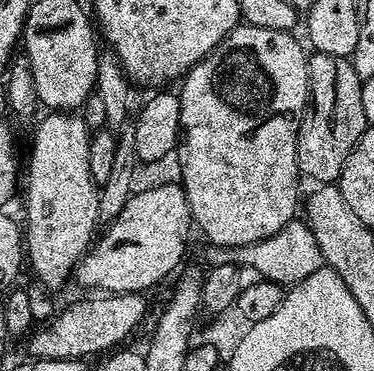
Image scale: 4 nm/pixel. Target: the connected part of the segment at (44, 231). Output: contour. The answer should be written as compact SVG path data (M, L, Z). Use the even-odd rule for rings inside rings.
M48 111L44 113L45 117L36 125L36 134L32 137L32 154L29 155L28 161L26 157L26 177L28 173L28 225L26 221L26 265L32 268L32 273L37 282L40 282L49 291L56 291L63 287L67 281L73 276L74 270L80 264L80 258L88 252L94 238L97 236L96 225L101 224L98 215L98 199L100 198L100 190L98 183L90 175L90 151L88 150L88 142L90 140L89 129L84 122L83 116L77 115L72 111Z

